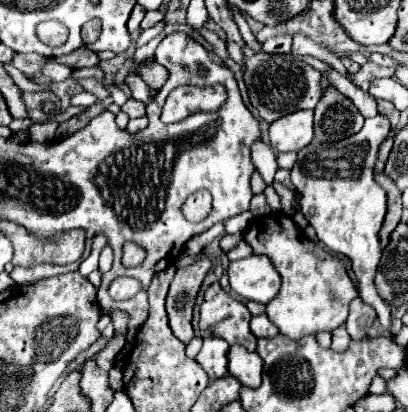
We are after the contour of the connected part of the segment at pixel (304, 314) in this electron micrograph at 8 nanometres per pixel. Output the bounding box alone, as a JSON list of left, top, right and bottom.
[242,212,358,340]

